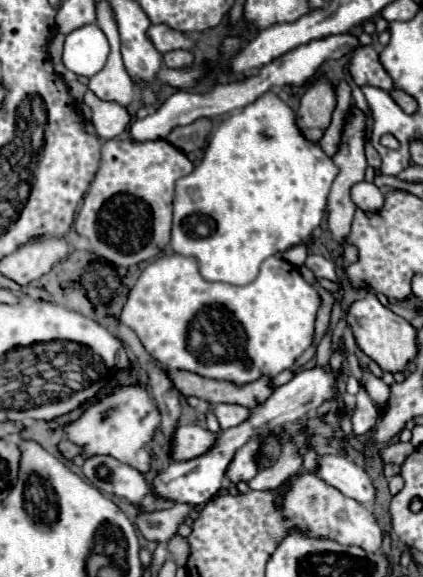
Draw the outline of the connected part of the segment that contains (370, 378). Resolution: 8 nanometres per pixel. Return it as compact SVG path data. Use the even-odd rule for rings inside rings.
M365 371L361 377L361 385L367 389L371 401L375 405L385 405L389 399L389 385L385 385L379 377L375 377L371 371Z

